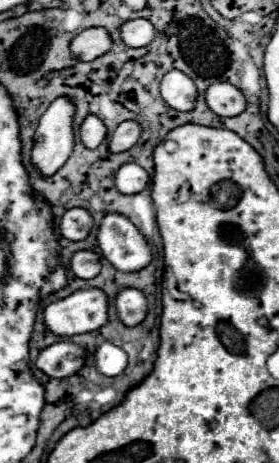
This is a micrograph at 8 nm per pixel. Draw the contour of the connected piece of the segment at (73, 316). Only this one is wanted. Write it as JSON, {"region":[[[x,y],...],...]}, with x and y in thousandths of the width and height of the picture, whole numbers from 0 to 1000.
{"region":[[[355,622],[276,626],[240,644],[183,652],[154,687],[168,713],[197,726],[333,717],[384,695],[384,639]]]}

